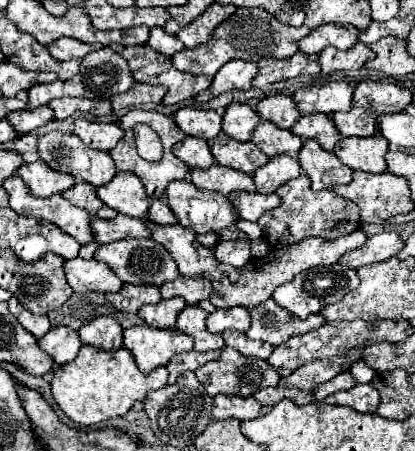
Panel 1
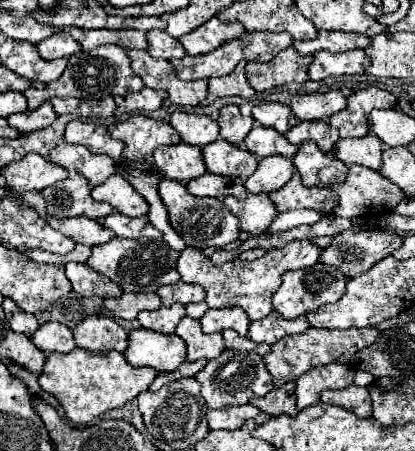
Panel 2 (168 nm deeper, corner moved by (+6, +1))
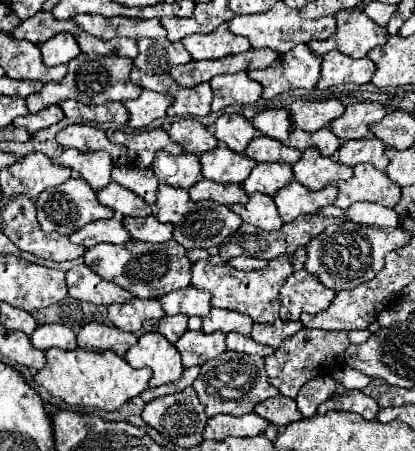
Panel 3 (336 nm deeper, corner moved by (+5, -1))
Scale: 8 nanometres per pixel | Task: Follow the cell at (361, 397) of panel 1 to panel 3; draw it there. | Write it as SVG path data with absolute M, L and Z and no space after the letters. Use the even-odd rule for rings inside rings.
M344 390L342 396L328 398L326 402L322 402L318 406L318 412L324 414L328 410L346 410L346 412L356 412L366 420L374 420L378 408L380 406L370 396L362 394L360 390Z

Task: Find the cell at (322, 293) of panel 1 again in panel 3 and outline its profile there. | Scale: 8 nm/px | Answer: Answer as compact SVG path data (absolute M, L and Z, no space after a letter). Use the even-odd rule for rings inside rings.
M298 270L288 276L286 284L280 288L280 320L290 322L298 320L302 312L316 314L330 306L336 292L322 286L314 274L306 270Z

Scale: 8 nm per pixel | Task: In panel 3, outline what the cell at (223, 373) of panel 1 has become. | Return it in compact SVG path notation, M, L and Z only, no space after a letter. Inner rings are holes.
M222 352L218 358L206 362L200 368L198 378L194 380L194 390L200 398L200 402L206 406L208 416L216 414L232 414L232 416L244 416L254 410L254 406L262 400L268 400L278 394L278 390L268 382L264 360L260 356L248 356L240 352Z

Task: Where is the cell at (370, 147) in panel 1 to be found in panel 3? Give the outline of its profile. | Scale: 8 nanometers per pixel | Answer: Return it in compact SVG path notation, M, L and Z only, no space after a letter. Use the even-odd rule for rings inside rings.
M366 138L366 140L348 140L338 150L338 162L346 166L356 166L360 162L368 162L376 166L378 170L384 170L388 166L386 162L386 146L378 138Z

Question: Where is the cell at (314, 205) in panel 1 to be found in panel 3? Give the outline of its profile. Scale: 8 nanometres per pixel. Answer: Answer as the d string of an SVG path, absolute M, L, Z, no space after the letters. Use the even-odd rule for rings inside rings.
M294 180L274 194L274 202L278 206L280 218L284 222L292 222L298 216L312 214L314 210L332 204L336 196L338 196L338 188L334 184L328 184L318 192L310 192L306 186Z

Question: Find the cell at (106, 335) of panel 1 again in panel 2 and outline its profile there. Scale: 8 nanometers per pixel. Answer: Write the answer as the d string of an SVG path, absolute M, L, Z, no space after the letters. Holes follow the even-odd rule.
M89 316L85 318L75 330L75 340L79 348L85 348L89 352L125 352L127 350L127 332L109 316Z

